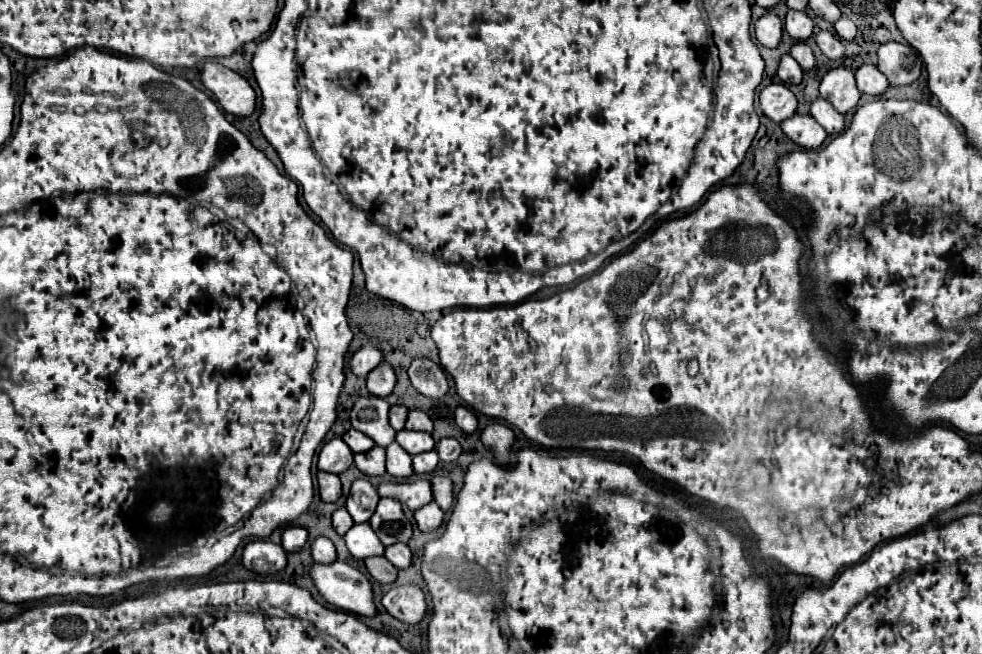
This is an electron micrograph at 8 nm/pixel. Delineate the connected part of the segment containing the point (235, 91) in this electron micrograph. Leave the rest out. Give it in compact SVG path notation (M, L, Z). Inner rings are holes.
M207 62L203 66L203 84L217 96L217 102L225 112L233 116L251 116L255 112L257 94L237 72L217 62Z

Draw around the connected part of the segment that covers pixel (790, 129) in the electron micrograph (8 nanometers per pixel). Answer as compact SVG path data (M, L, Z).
M795 114L793 118L785 120L781 124L781 128L789 140L793 140L797 146L801 146L805 150L817 150L823 144L823 140L827 138L827 132L809 114L805 114L805 116Z

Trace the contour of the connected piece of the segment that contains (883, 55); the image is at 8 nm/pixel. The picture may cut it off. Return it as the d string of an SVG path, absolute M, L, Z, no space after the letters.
M887 42L879 48L877 68L887 76L891 86L913 84L921 76L921 56L909 44Z

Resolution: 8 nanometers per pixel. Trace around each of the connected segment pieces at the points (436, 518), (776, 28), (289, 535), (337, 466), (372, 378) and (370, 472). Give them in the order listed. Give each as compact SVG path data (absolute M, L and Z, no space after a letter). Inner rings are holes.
M431 502L431 504L427 504L427 506L423 506L421 510L415 512L415 522L417 522L419 530L431 532L431 530L437 530L443 524L443 516L445 516L443 510L435 502Z
M773 10L765 12L765 16L761 16L755 22L755 38L765 48L777 48L781 42L781 32L783 32L781 20Z
M289 526L285 528L283 532L283 542L281 546L287 550L287 552L299 552L303 550L303 546L309 542L309 532L305 528L299 528L299 526Z
M341 438L329 440L319 452L319 470L341 474L353 464L353 452Z
M383 362L381 366L377 366L377 370L373 370L373 374L367 376L367 390L373 394L373 396L379 396L379 398L387 398L393 388L395 388L395 372L393 368Z
M375 446L365 454L355 454L355 466L367 476L383 476L385 474L385 450Z

